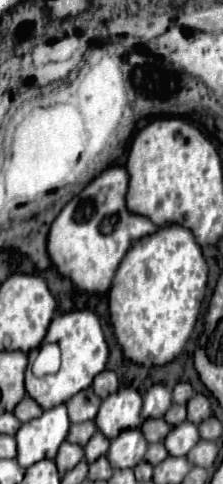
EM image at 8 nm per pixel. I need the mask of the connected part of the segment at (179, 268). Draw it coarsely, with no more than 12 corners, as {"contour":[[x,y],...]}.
{"contour":[[179,224],[131,246],[109,290],[125,358],[163,366],[207,280]]}

